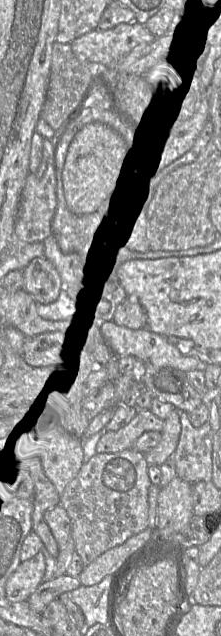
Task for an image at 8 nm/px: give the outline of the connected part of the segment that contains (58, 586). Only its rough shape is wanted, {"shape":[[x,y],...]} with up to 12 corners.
{"shape":[[65,574],[42,582],[27,601],[42,614],[51,601],[80,586]]}

